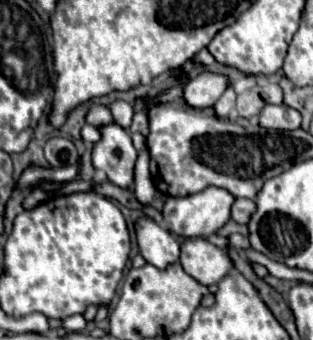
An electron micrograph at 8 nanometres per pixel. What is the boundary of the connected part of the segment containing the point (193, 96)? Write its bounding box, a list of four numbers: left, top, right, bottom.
[184,70,228,108]

